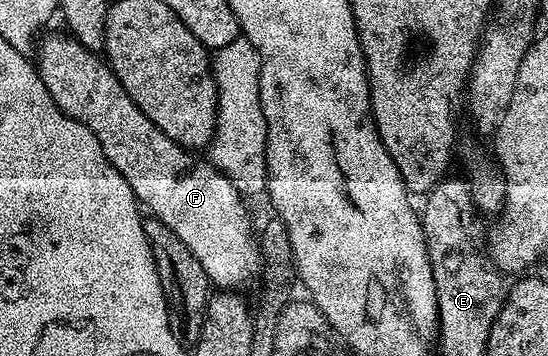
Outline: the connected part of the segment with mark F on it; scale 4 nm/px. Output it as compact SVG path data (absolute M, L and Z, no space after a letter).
M54 33L51 37L44 38L39 45L37 42L36 53L37 49L38 74L40 79L44 79L44 87L48 87L48 95L52 95L60 111L84 123L84 127L88 127L88 131L96 135L108 163L112 163L112 167L116 167L116 171L124 175L128 187L132 187L134 196L138 198L139 206L146 208L147 205L150 208L149 216L164 223L164 227L168 227L168 231L172 231L176 239L180 239L180 243L184 243L184 247L188 247L188 251L192 251L192 255L200 259L200 267L204 267L211 286L222 291L245 290L245 285L263 272L263 263L256 225L254 229L254 221L246 210L247 202L238 192L237 186L213 165L201 165L200 162L193 161L190 158L193 156L187 150L168 139L164 131L160 131L146 118L144 111L134 106L128 91L124 91L124 87L105 60L85 49L75 37L61 37L60 34Z

